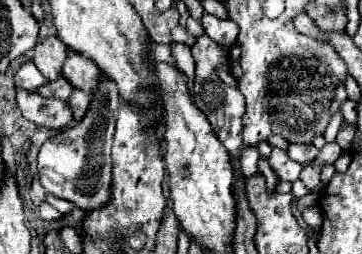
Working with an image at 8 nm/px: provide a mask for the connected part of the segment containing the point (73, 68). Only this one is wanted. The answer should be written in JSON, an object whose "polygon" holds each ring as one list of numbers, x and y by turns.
{"polygon":[[67,51,67,59,61,65,61,75,73,85,83,89,85,93,93,91,93,85,97,85,97,77,99,77,99,69,97,65,81,55,81,53,71,53]]}

